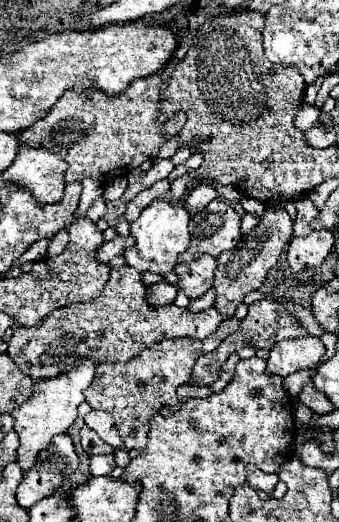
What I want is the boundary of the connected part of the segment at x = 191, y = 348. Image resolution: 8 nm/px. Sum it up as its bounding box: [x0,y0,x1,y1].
[88,317,240,449]

